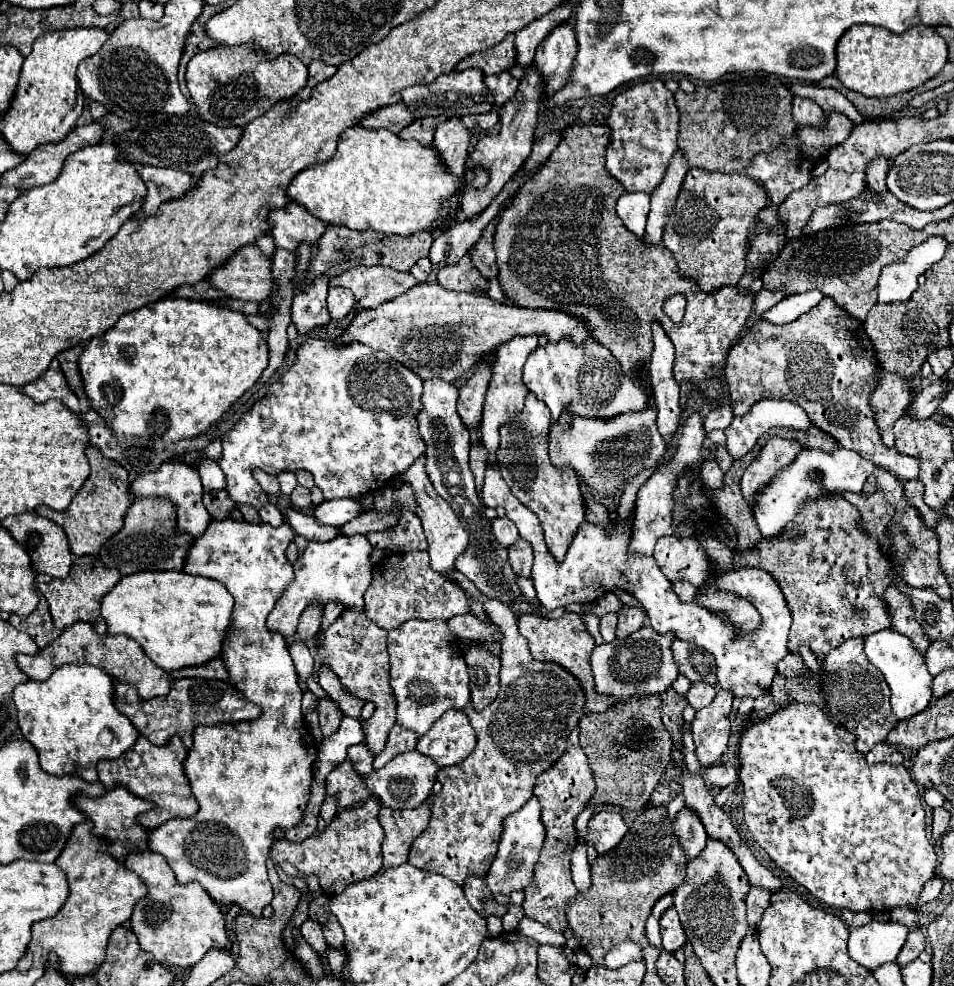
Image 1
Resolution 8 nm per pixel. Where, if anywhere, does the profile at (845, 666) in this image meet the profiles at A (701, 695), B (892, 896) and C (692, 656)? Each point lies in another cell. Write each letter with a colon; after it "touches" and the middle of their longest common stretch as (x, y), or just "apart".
A: apart
B: touches (855, 743)
C: apart

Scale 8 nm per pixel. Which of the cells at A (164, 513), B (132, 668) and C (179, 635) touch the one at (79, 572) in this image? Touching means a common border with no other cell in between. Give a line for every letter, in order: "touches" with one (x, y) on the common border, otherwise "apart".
A: touches (109, 567)
B: touches (89, 624)
C: touches (101, 601)

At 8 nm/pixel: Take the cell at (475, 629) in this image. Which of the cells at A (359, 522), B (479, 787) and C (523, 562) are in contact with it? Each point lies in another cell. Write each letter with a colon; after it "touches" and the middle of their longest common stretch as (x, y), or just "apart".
A: apart
B: touches (499, 629)
C: apart

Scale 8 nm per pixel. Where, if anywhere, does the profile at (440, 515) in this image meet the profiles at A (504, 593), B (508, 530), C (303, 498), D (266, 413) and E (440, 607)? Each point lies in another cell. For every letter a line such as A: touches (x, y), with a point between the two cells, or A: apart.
A: touches (451, 508)
B: apart
C: apart
D: touches (412, 464)
E: touches (434, 570)

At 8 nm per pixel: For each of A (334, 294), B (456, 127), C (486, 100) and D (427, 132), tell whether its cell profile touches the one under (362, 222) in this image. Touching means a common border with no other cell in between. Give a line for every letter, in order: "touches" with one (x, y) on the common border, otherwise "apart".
A: apart
B: touches (443, 163)
C: touches (408, 109)
D: touches (411, 138)

